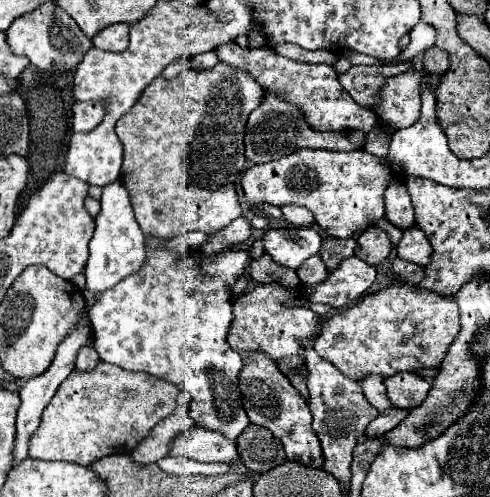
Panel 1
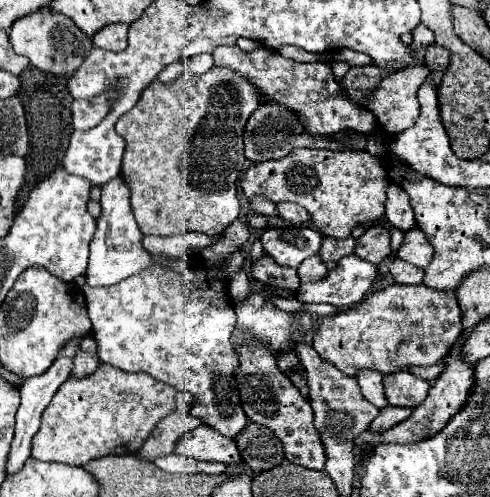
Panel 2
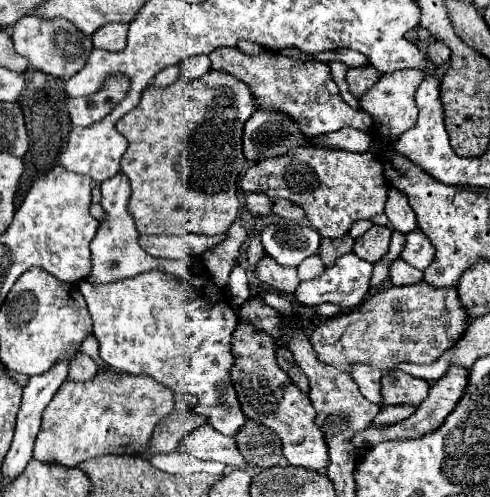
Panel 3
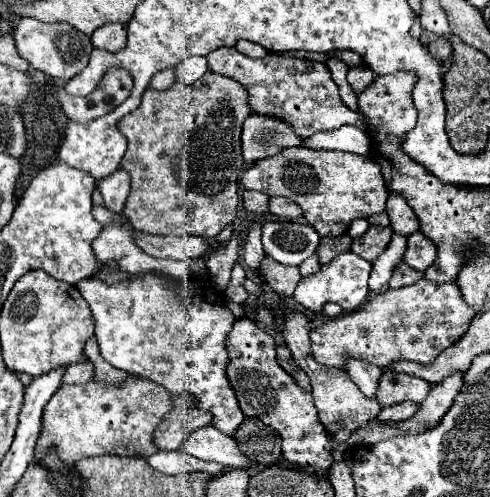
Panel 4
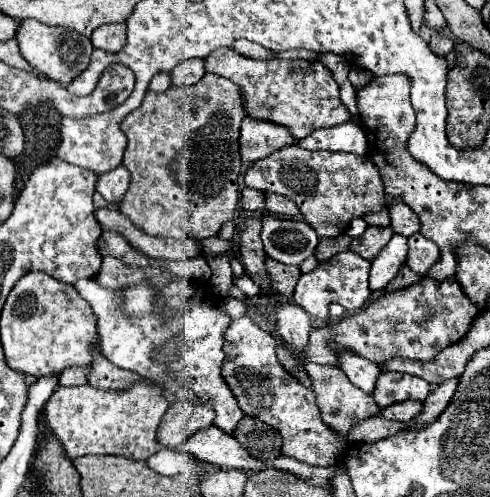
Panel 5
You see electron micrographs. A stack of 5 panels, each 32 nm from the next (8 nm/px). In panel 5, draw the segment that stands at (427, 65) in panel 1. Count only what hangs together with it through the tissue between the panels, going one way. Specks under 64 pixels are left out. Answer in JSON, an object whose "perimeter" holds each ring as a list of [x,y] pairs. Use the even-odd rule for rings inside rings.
{"perimeter":[[[438,34],[438,36],[432,36],[432,38],[430,38],[430,48],[432,48],[436,54],[440,54],[440,56],[448,56],[448,54],[452,52],[452,48],[454,48],[454,40],[452,40],[450,36]]]}

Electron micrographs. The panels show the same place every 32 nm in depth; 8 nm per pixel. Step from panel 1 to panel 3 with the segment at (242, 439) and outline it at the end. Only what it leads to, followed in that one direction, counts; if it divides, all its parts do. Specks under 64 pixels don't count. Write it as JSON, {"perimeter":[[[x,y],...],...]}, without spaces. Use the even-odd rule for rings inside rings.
{"perimeter":[[[246,420],[244,426],[236,432],[234,440],[250,468],[260,470],[286,462],[282,454],[282,442],[276,432],[256,420]]]}

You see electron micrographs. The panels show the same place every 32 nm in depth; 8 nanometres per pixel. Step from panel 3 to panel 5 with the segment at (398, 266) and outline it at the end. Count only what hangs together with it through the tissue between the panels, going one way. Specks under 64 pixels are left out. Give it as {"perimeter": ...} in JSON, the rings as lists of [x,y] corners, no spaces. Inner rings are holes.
{"perimeter":[[[404,266],[400,272],[398,272],[398,276],[396,276],[396,280],[392,280],[392,284],[388,284],[388,292],[396,292],[396,290],[402,290],[402,288],[408,288],[408,286],[412,286],[412,284],[416,284],[420,280],[420,276],[416,276],[408,266]]]}

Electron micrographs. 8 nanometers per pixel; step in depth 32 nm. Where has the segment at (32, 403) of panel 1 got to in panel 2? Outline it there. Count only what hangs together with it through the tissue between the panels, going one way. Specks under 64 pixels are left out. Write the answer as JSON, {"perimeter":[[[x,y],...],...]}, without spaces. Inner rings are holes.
{"perimeter":[[[72,340],[72,344],[68,344],[68,348],[64,348],[64,352],[58,356],[58,360],[52,364],[52,368],[40,376],[32,376],[24,382],[24,386],[20,388],[22,394],[22,404],[18,408],[16,414],[16,434],[12,440],[12,448],[8,454],[8,462],[6,462],[6,474],[14,474],[18,470],[22,470],[24,462],[30,458],[30,450],[32,450],[32,438],[40,428],[40,416],[44,412],[44,408],[50,404],[52,396],[56,394],[56,390],[60,388],[60,384],[70,376],[72,370],[72,356],[76,354],[76,350],[80,348],[80,340]]]}

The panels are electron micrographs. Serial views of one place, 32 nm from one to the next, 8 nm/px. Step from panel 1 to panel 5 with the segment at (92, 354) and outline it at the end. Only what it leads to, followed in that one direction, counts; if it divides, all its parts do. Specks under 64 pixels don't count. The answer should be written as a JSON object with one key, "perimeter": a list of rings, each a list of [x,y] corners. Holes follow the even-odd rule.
{"perimeter":[[[66,368],[58,376],[58,386],[82,386],[86,384],[88,368]]]}

